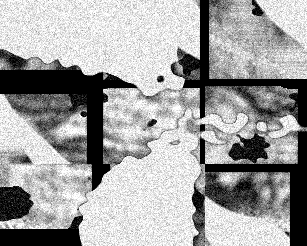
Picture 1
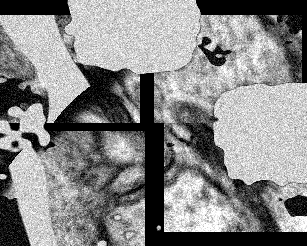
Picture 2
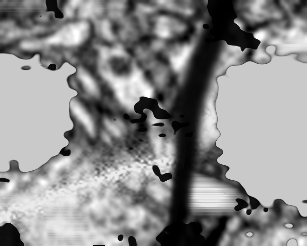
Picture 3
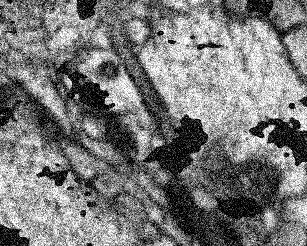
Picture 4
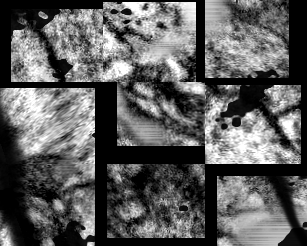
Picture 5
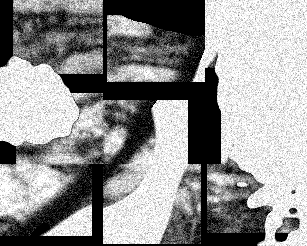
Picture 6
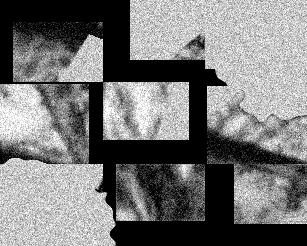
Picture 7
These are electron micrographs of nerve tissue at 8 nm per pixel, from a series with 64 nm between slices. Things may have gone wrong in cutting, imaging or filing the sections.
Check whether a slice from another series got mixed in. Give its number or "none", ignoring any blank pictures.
6

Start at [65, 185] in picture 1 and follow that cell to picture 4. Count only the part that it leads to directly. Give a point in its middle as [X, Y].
[228, 81]

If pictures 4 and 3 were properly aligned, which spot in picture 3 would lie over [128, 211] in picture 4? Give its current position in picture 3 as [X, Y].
[159, 197]

